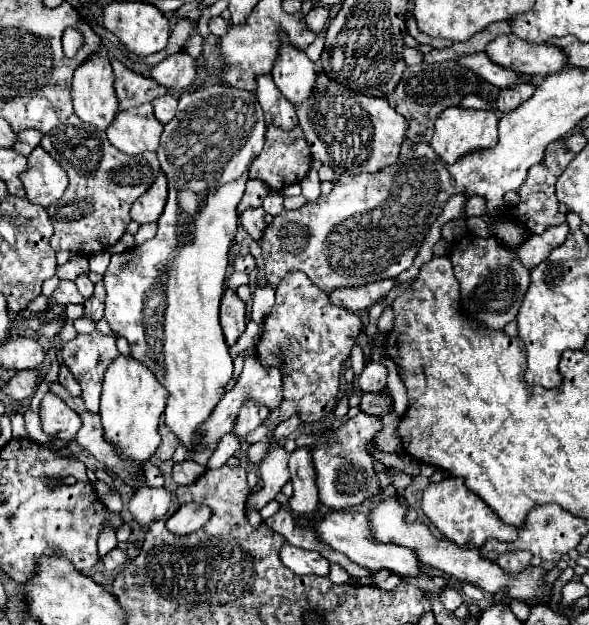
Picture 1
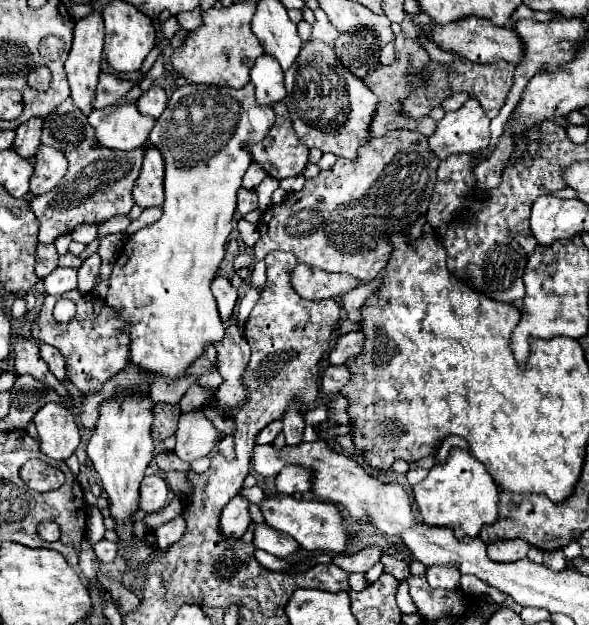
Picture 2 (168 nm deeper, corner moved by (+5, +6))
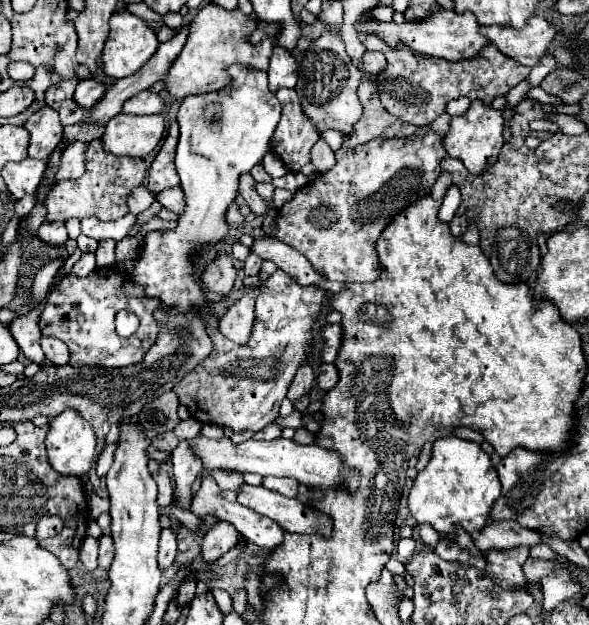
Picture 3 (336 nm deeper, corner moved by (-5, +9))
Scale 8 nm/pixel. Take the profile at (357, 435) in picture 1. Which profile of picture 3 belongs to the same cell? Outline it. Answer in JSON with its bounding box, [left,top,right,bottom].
[262,477,298,497]

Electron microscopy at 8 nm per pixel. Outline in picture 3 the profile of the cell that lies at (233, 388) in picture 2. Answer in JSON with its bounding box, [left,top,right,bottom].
[220,287,260,345]

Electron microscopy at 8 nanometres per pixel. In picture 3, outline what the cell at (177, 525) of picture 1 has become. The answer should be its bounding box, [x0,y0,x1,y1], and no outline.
[158,529,176,571]

